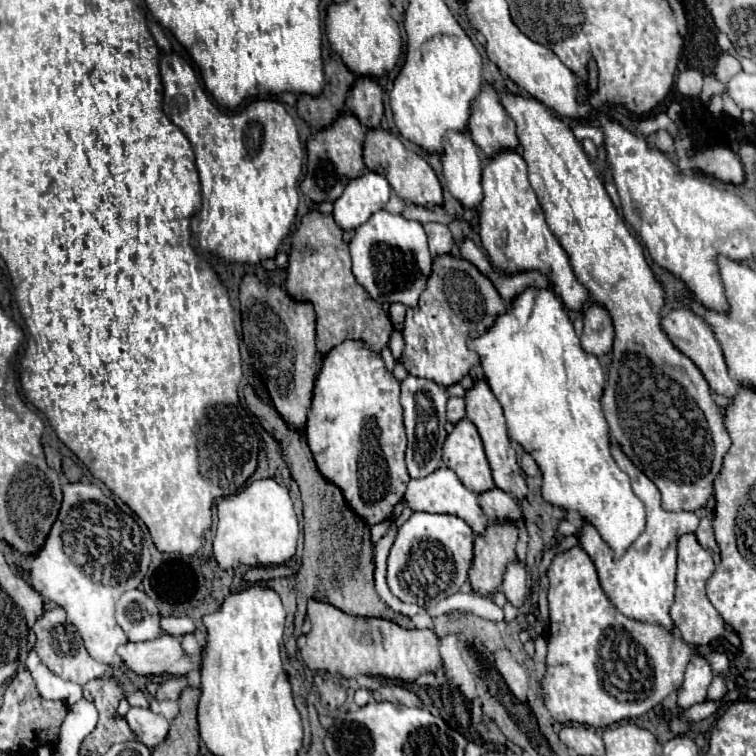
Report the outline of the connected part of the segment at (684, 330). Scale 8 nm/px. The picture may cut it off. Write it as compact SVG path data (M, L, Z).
M674 309L670 311L664 319L662 319L662 329L666 331L666 335L670 337L670 341L684 353L688 355L696 365L698 369L702 371L702 375L706 377L710 389L718 395L724 395L728 399L734 399L740 391L740 385L728 375L728 369L726 369L726 361L724 361L724 353L722 353L722 347L718 345L718 339L714 335L714 331L710 329L710 325L700 317L696 315L694 311L690 309Z

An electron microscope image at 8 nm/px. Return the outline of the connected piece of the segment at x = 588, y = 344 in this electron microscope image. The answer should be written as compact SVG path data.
M592 303L592 307L584 313L584 333L580 337L582 349L586 349L586 353L590 355L602 357L612 349L612 339L614 327L608 311Z

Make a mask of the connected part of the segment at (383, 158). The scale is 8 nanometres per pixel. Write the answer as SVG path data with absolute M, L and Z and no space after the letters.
M378 127L378 129L366 129L364 163L366 163L366 167L370 171L376 171L376 173L384 175L390 181L392 189L404 201L414 203L414 205L426 205L426 203L438 203L438 205L442 205L442 187L440 187L440 181L438 181L434 169L418 153L406 149L404 143L394 133L384 131L382 127Z

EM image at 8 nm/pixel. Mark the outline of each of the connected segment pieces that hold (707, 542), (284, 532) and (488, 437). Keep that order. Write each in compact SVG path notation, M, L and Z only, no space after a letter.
M702 517L700 519L700 525L698 525L698 529L696 529L696 539L698 539L698 543L704 547L704 549L708 549L708 551L716 551L716 539L714 539L714 529L712 529L712 521L710 519L706 519L706 517Z
M274 479L252 481L242 493L218 499L218 531L214 537L214 557L220 569L232 569L236 563L258 565L282 565L296 553L298 519L294 503L286 487L280 487Z
M474 377L474 387L466 389L464 401L466 401L466 419L470 419L478 427L478 433L482 437L484 451L486 451L486 457L490 461L490 469L492 469L492 477L494 477L496 487L502 491L514 493L518 499L526 497L526 493L528 493L526 481L522 477L522 471L520 471L520 465L516 459L516 451L512 449L510 439L508 439L506 419L504 419L504 411L502 411L500 401L492 395L488 383L482 377Z

